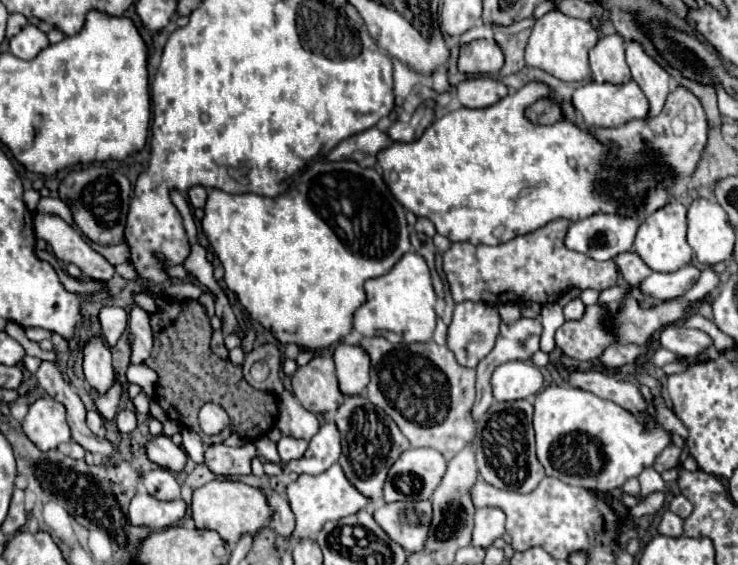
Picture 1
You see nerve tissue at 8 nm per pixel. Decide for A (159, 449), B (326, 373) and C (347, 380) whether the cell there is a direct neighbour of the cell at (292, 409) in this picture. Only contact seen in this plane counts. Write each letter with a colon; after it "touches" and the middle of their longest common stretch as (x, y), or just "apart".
A: apart
B: touches (302, 404)
C: apart

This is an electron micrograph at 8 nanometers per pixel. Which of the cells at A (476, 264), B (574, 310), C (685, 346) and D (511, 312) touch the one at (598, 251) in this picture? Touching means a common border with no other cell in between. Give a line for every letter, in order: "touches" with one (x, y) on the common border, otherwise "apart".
A: touches (581, 252)
B: apart
C: apart
D: apart

